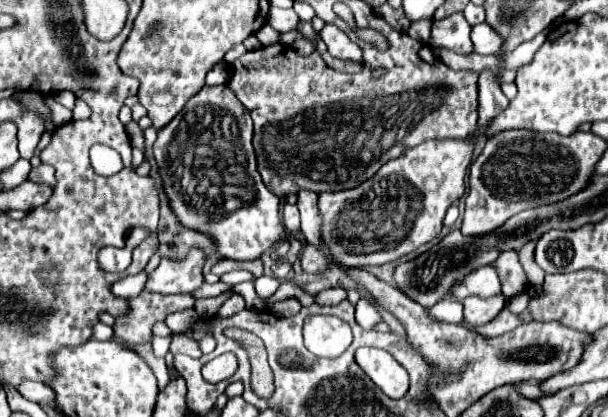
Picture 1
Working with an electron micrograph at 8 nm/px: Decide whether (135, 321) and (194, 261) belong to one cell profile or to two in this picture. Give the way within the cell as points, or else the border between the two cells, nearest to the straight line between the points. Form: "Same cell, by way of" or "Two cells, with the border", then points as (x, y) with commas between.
Two cells, with the border (144, 290), (150, 291), (151, 293), (158, 293), (168, 296), (174, 294), (191, 294)

